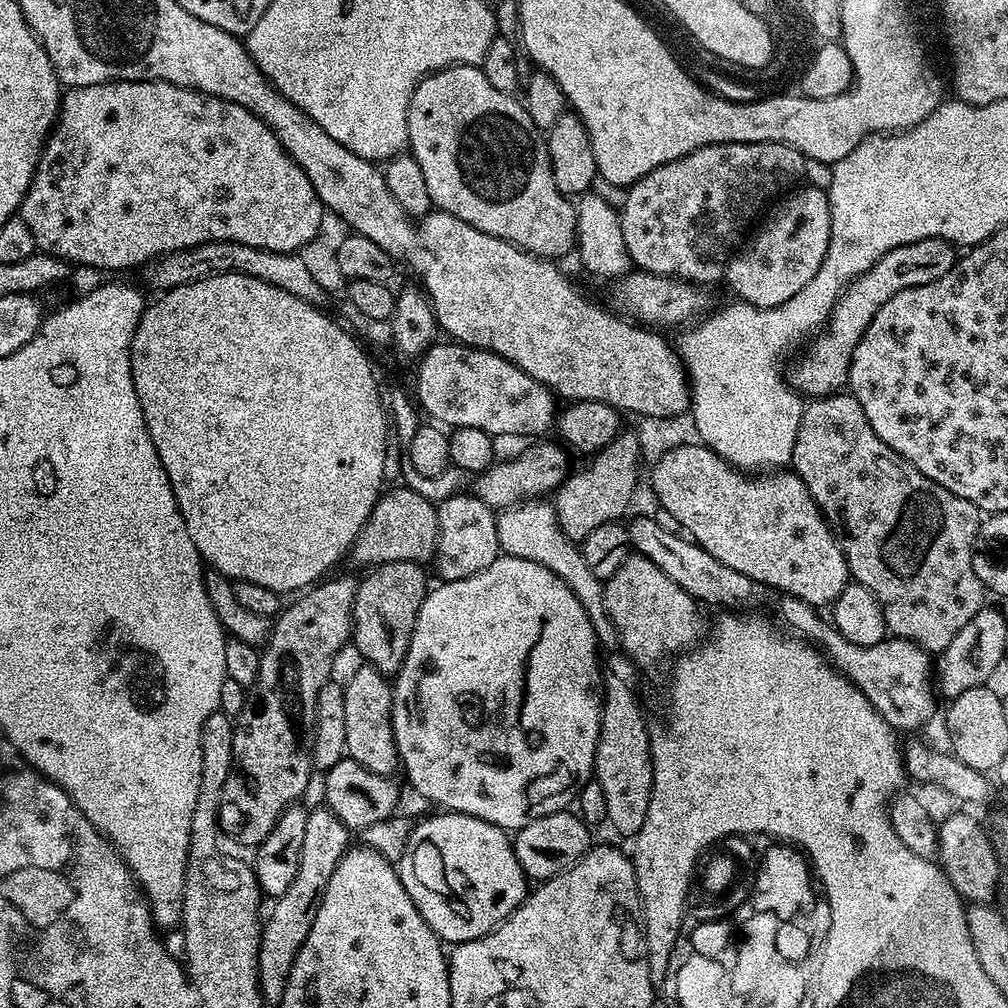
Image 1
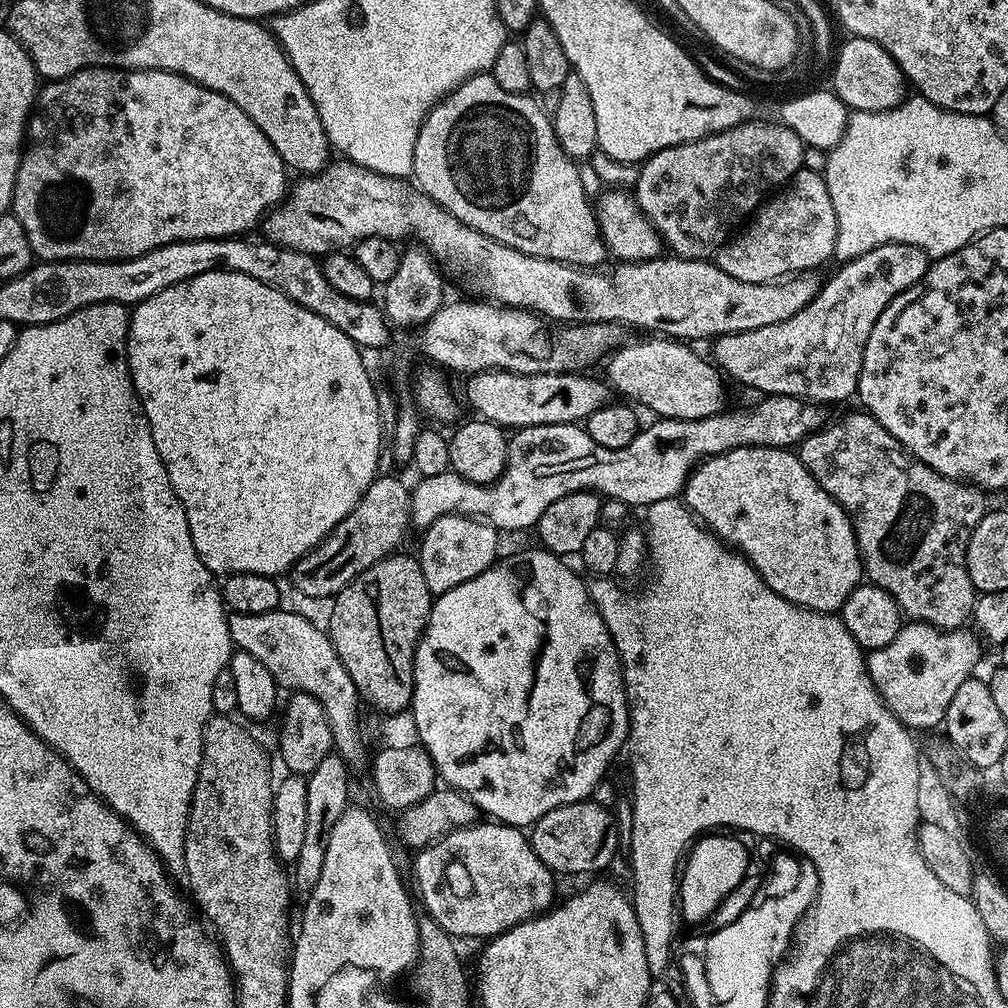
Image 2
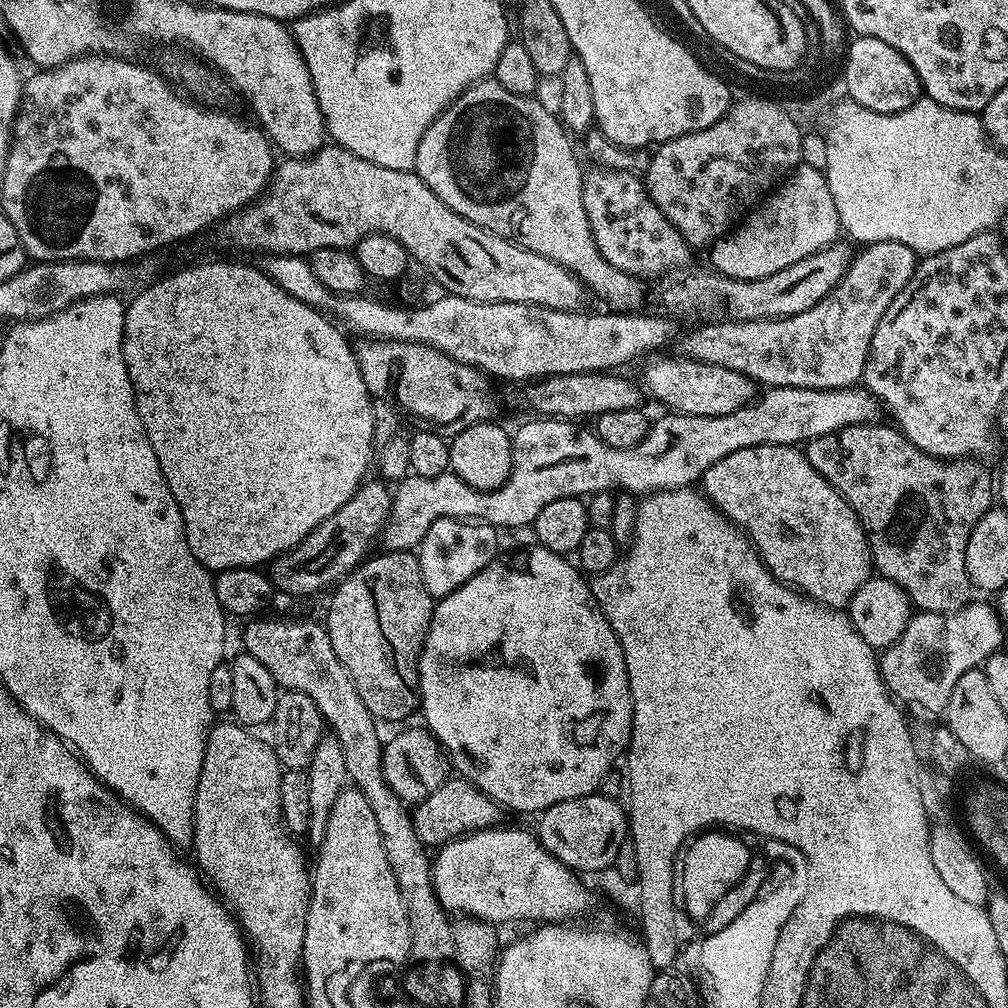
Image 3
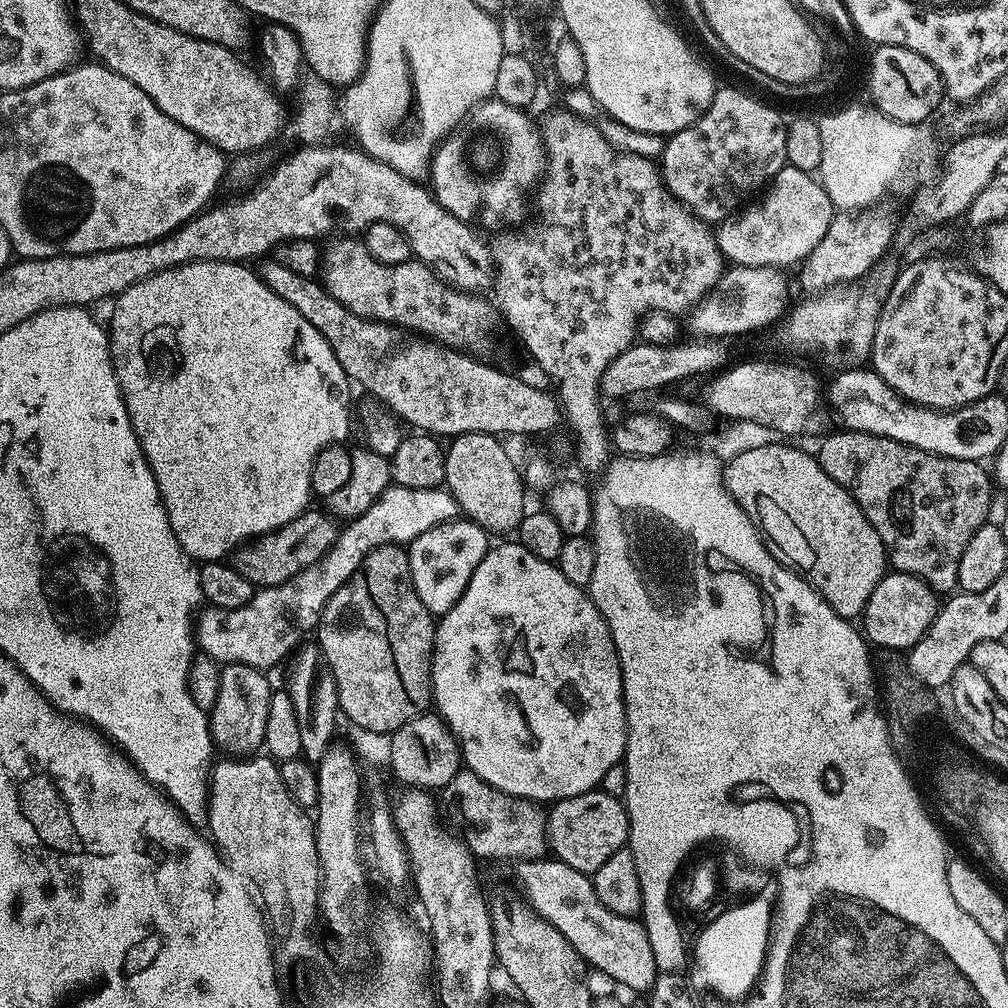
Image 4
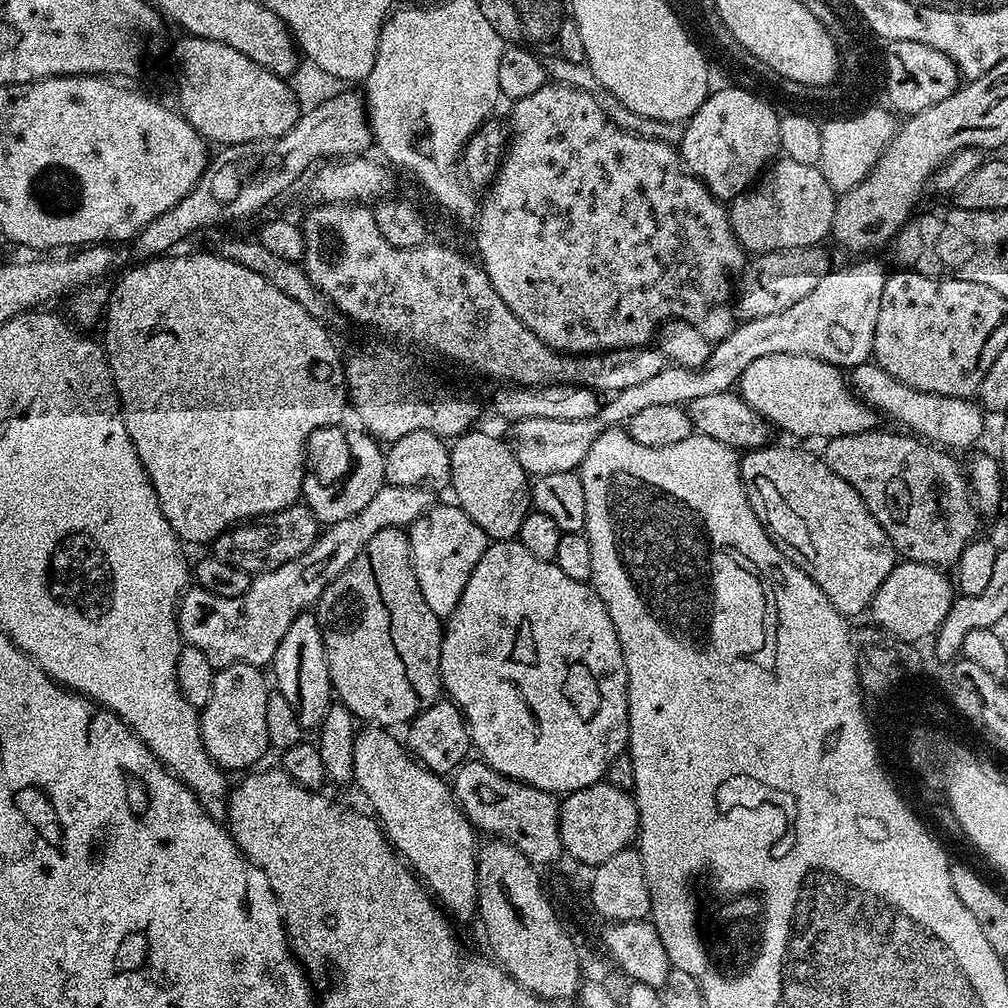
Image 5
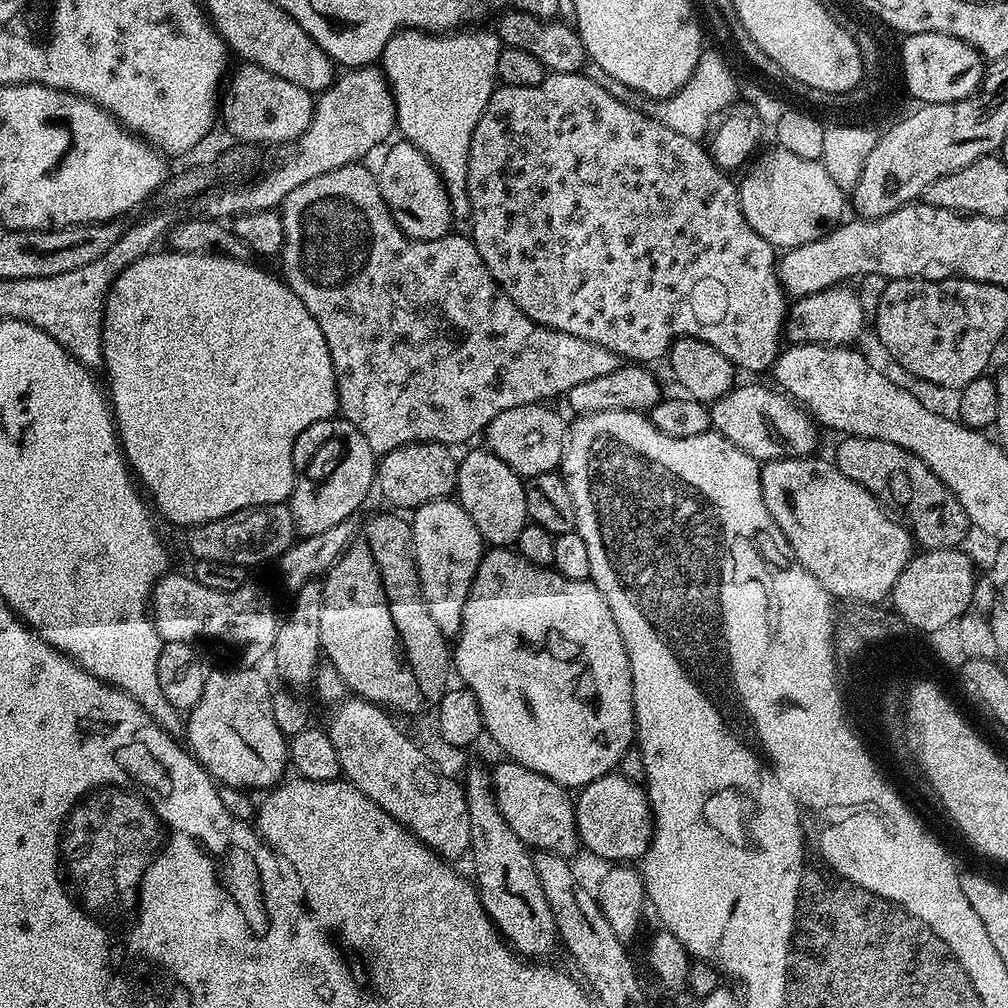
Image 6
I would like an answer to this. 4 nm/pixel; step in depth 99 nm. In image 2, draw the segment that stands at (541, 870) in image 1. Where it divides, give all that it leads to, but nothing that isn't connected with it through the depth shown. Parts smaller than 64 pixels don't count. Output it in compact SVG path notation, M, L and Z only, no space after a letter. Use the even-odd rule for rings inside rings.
M592 798L579 800L550 810L530 828L534 854L553 874L560 872L596 872L612 860L616 852L618 828L609 809L598 805Z

